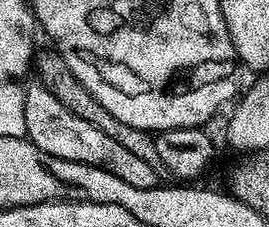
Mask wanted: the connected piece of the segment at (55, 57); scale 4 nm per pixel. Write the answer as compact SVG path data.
M36 50L33 55L33 75L38 82L45 85L45 89L49 89L49 93L53 93L53 97L57 97L57 101L61 101L61 105L65 105L65 109L69 109L69 113L77 113L77 117L89 121L89 125L97 125L101 133L109 133L109 137L113 137L117 145L125 145L129 153L149 161L149 165L153 165L156 169L161 168L161 157L157 157L155 135L149 131L133 129L133 125L125 125L125 121L117 121L117 117L113 117L113 113L109 113L109 109L105 109L105 105L101 105L101 101L97 101L97 97L93 97L93 93L89 93L89 89L85 89L81 81L77 81L77 77L73 77L73 69L65 65L65 57L61 57L58 51Z

